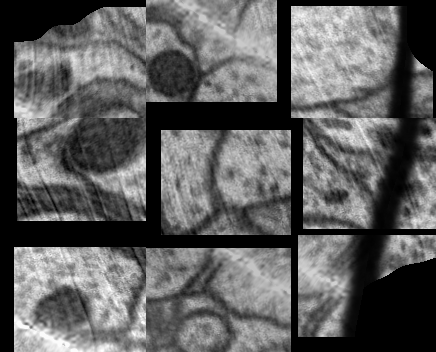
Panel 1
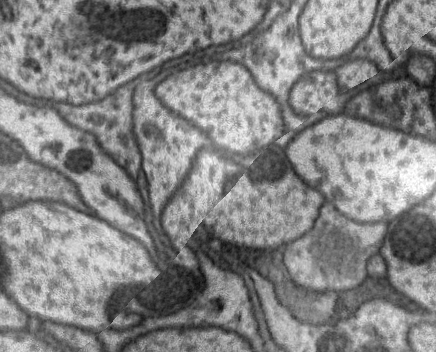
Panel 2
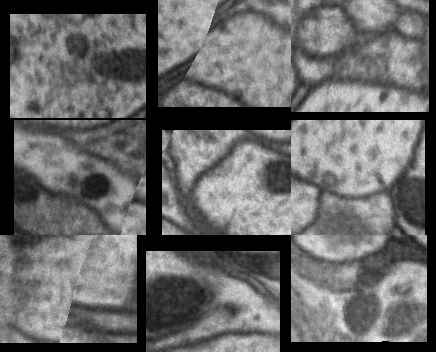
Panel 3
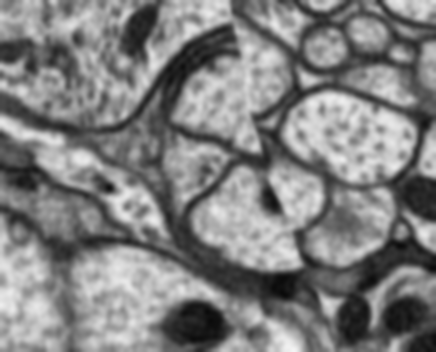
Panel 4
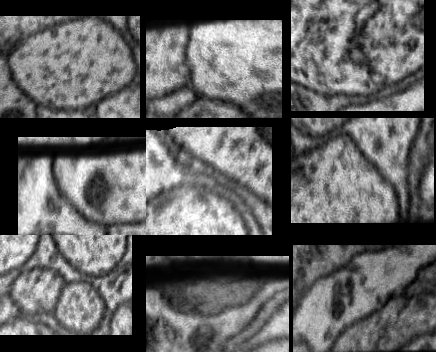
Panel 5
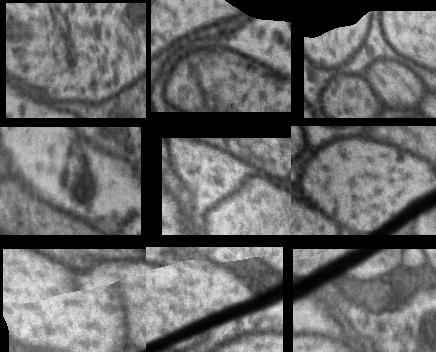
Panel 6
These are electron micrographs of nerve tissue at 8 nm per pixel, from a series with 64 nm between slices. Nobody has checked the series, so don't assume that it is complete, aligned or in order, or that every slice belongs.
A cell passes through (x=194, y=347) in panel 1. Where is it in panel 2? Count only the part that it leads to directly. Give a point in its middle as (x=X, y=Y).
(x=316, y=94)

